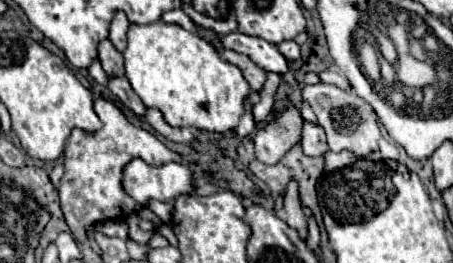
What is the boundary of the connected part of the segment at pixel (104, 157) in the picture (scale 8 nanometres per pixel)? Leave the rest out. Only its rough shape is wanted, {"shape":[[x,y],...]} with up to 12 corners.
{"shape":[[104,98],[102,128],[64,148],[60,204],[72,236],[142,206],[120,186],[136,156],[180,162]]}

